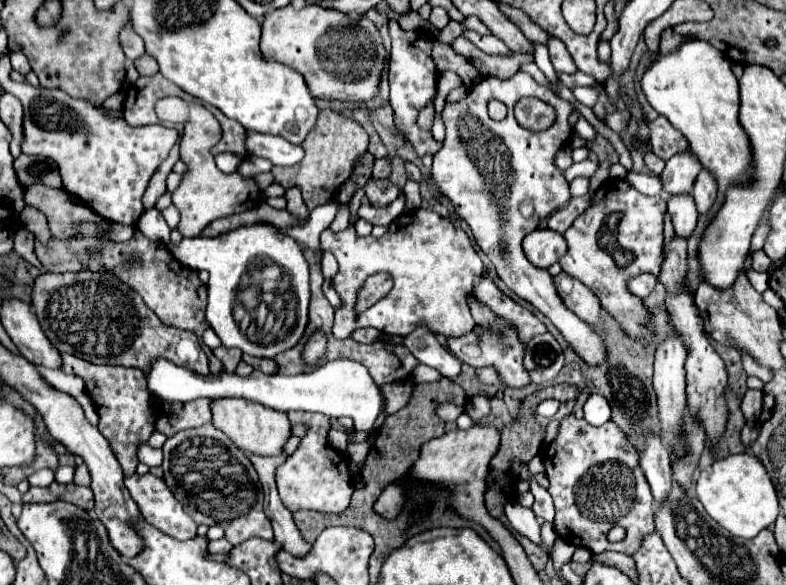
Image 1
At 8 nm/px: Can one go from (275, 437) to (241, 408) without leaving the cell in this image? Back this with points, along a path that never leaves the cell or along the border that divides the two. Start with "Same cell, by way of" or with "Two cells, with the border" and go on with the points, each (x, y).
Same cell, by way of (265, 439)

